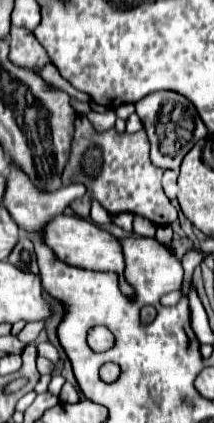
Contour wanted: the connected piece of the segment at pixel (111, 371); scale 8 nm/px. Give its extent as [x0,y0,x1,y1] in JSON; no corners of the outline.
[100,363,120,383]

